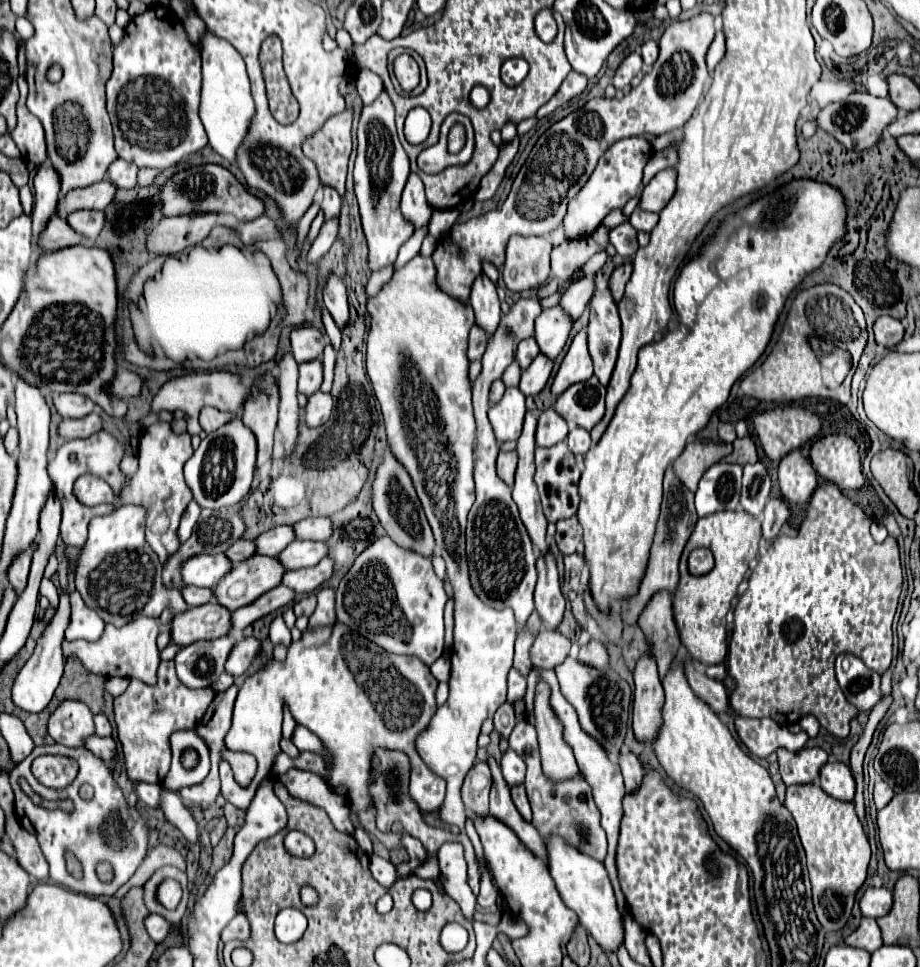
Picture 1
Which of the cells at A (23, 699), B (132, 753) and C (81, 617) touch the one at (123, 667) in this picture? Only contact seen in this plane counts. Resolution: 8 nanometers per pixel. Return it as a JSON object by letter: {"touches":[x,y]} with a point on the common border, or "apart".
{"A":{"touches":[62,649]},"B":{"touches":[148,683]},"C":{"touches":[86,639]}}

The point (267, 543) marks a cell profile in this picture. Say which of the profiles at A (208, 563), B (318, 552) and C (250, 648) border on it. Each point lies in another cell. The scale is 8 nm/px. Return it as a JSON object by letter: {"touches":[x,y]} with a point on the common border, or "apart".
{"A":"apart","B":{"touches":[286,547]},"C":"apart"}

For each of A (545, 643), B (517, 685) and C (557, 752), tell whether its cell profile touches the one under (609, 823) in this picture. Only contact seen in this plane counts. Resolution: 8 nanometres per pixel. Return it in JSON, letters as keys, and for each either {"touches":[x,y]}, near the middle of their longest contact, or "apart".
{"A":{"touches":[543,669]},"B":{"touches":[525,689]},"C":{"touches":[556,718]}}

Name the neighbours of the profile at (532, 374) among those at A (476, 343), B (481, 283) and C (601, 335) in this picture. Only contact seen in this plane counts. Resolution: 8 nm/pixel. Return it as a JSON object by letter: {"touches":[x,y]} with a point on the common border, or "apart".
{"A":"apart","B":"apart","C":"apart"}

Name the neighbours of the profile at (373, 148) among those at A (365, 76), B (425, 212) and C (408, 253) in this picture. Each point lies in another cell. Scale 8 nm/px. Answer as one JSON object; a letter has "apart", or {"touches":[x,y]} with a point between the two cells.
{"A":{"touches":[375,98]},"B":{"touches":[400,204]},"C":{"touches":[402,245]}}

